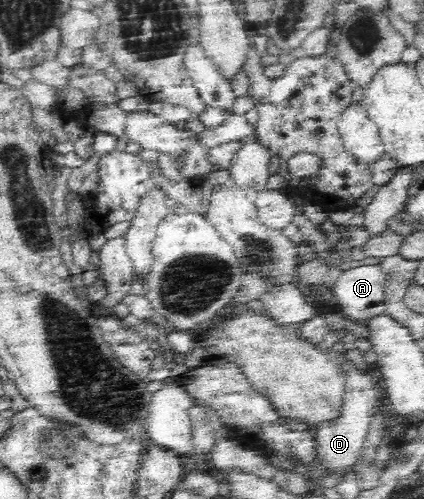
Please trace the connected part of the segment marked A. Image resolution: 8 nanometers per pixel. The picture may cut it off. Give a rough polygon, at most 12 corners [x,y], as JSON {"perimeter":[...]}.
{"perimeter":[[377,265],[344,270],[331,292],[341,316],[385,313],[386,276]]}

